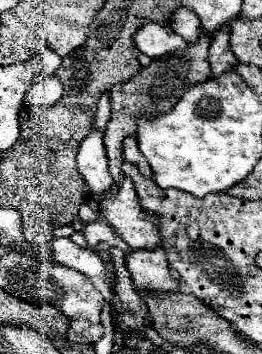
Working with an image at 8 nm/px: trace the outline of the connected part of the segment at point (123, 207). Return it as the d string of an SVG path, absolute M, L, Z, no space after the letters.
M125 178L119 194L115 198L107 198L107 194L101 194L95 198L99 202L99 210L107 224L113 226L113 230L131 246L131 248L147 248L155 250L155 246L161 246L159 236L159 220L157 214L149 214L141 208L139 196L135 192L135 186L131 178Z

